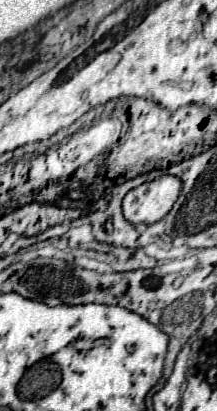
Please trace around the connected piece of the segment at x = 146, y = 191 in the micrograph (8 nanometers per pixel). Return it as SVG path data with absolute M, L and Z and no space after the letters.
M163 175L151 183L131 189L123 199L123 215L131 225L153 225L171 211L179 197L181 183L173 175Z

